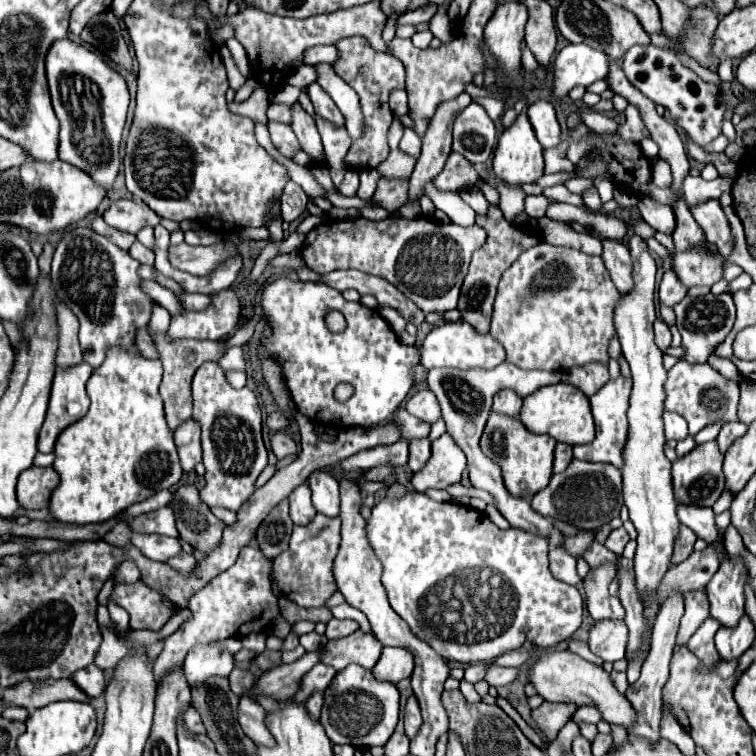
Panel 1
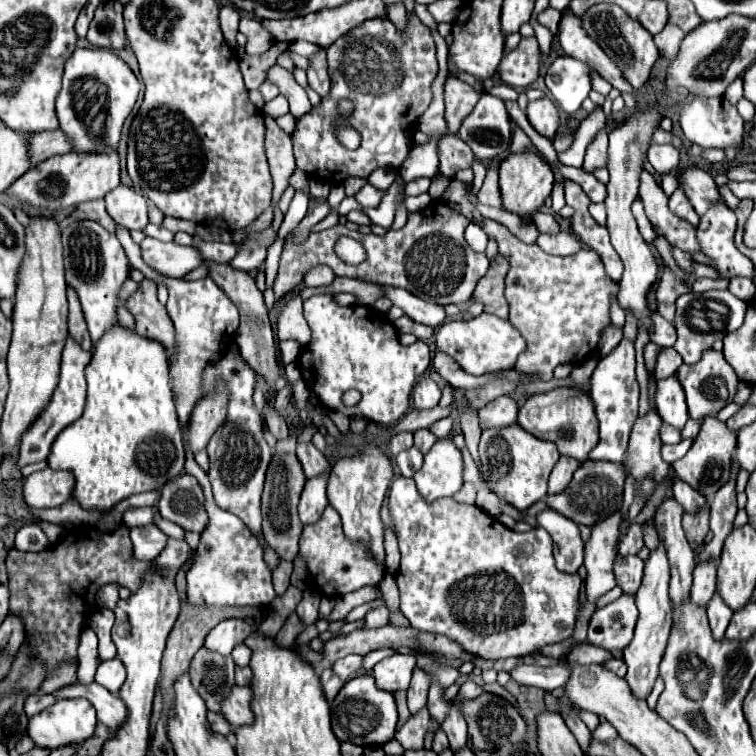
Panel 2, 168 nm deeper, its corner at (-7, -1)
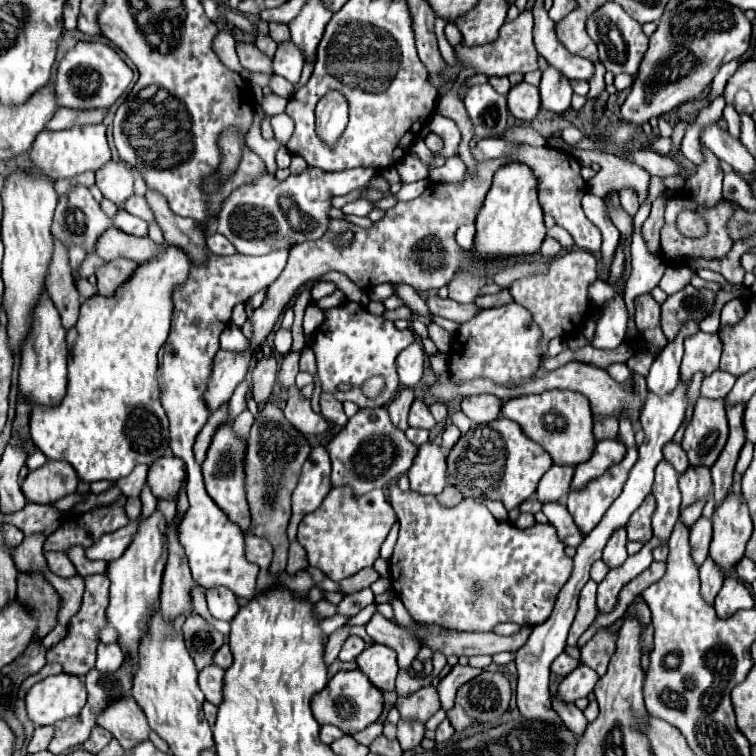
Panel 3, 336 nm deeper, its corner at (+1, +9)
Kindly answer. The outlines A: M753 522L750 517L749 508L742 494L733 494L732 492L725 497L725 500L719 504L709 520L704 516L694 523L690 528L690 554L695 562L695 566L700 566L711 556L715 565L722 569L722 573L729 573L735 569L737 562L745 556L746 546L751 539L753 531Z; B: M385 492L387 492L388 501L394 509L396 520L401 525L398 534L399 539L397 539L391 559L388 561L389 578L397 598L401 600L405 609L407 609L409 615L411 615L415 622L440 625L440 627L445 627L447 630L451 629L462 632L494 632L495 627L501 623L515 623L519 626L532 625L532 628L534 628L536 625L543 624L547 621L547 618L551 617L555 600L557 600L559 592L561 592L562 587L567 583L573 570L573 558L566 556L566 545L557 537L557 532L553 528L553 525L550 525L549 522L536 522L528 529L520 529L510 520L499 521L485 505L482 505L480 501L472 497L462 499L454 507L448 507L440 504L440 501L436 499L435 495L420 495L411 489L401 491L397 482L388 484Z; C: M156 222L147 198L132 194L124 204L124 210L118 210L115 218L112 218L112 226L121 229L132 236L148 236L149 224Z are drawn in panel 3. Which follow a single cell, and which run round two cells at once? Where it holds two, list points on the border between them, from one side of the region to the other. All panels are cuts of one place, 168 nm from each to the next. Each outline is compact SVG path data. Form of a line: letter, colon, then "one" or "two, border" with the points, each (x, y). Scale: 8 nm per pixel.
A: two, border (710, 519), (712, 532), (708, 546), (709, 555)
B: one
C: two, border (124, 210), (143, 218), (148, 224)

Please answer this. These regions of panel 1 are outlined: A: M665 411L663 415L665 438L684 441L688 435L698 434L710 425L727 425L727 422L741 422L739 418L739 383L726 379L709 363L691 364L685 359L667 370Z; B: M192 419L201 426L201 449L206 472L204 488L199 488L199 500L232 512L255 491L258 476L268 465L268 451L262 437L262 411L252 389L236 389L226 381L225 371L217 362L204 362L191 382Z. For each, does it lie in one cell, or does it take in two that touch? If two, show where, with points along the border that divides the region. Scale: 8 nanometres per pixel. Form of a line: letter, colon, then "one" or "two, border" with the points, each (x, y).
A: two, border (665, 411), (677, 413), (687, 423), (689, 434)
B: one

